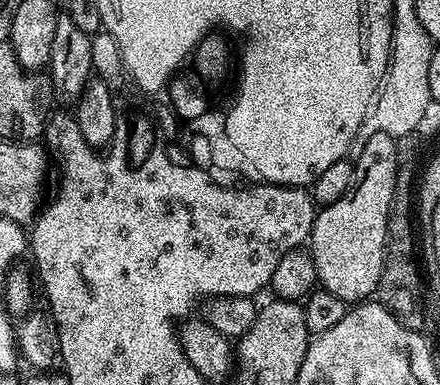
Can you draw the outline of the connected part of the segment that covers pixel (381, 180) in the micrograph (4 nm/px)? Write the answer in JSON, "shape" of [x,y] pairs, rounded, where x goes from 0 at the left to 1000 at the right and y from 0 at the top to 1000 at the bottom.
{"shape":[[[857,343],[827,369],[823,384],[811,387],[802,408],[805,449],[798,478],[764,514],[764,525],[720,543],[714,584],[705,600],[700,649],[718,681],[723,738],[739,756],[764,764],[764,774],[789,784],[832,784],[859,756],[864,712],[868,709],[868,670],[877,662],[877,590],[886,564],[891,514],[905,470],[905,397],[907,366],[898,356]]]}

